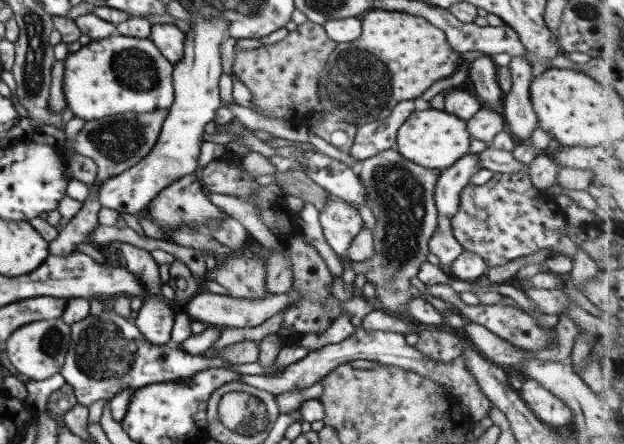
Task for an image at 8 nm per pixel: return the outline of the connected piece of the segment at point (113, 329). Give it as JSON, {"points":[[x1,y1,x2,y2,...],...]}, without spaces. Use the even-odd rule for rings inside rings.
{"points":[[114,310,102,311,98,316,88,314,84,320,71,325,70,348,66,353,64,366,60,373,65,382,75,390,77,404,89,407,101,398,112,400,114,395,124,389,139,389,152,383,175,382,187,384,198,372,208,370,212,366,232,368,238,374,262,375,266,368,258,362,252,364,230,364,225,360,206,359,184,352,171,344,154,346,150,344,138,326,131,319,116,314]]}

